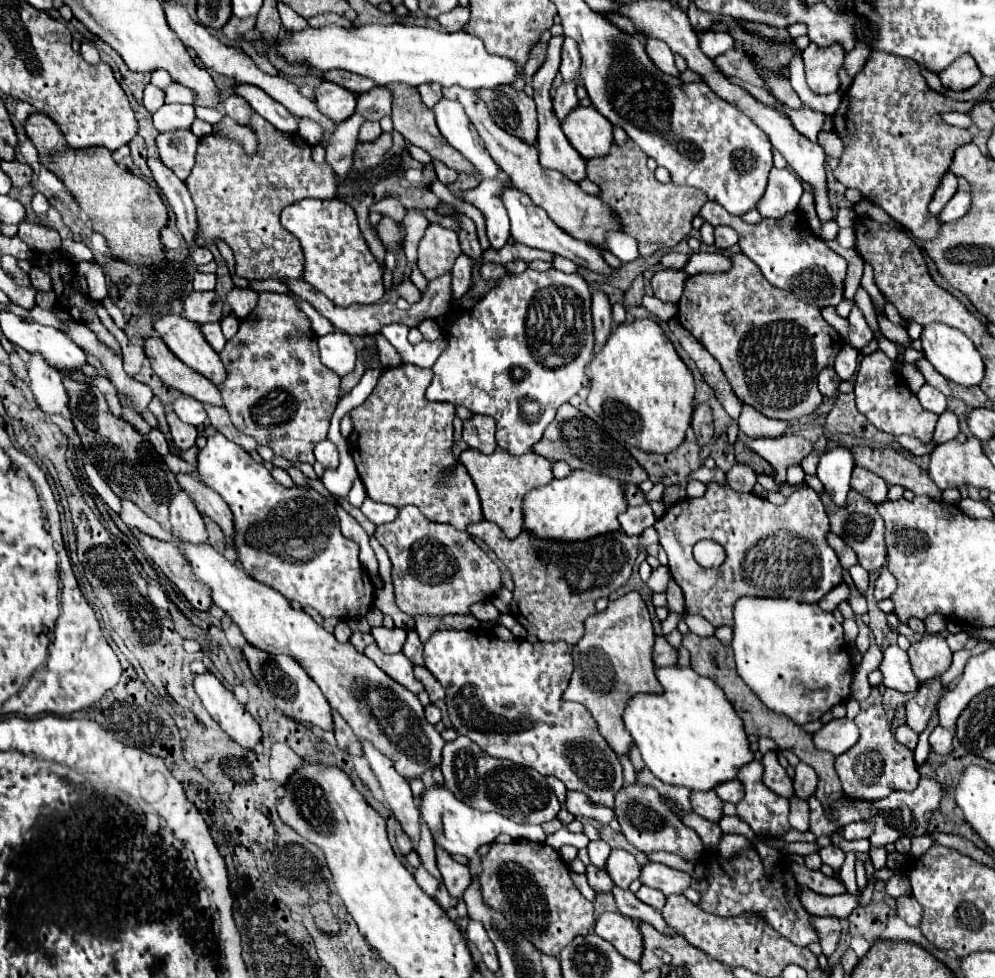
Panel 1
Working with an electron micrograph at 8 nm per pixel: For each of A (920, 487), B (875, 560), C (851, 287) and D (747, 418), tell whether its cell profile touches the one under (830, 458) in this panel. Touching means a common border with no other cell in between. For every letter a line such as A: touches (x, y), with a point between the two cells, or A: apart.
A: touches (853, 456)
B: touches (837, 503)
C: apart
D: apart

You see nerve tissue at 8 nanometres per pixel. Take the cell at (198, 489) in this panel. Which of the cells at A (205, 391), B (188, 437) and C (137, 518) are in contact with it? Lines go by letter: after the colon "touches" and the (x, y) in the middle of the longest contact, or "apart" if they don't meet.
A: apart
B: apart
C: apart

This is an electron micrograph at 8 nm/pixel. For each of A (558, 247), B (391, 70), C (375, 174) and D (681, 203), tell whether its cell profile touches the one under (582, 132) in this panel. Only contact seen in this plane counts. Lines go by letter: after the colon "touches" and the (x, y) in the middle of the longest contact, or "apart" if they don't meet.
A: apart
B: apart
C: apart
D: touches (603, 155)

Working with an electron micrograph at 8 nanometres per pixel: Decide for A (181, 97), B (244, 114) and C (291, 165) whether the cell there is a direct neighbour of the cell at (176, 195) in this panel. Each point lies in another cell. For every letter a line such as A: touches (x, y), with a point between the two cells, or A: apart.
A: apart
B: apart
C: touches (195, 211)

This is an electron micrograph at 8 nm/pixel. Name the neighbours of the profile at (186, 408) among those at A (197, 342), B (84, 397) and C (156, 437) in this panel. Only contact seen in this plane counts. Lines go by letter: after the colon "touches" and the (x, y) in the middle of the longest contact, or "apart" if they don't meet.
A: apart
B: apart
C: apart

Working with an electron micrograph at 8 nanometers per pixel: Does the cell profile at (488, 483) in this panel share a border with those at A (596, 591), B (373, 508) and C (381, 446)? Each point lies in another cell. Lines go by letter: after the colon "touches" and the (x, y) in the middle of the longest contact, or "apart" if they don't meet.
A: touches (501, 529)
B: apart
C: touches (474, 485)

